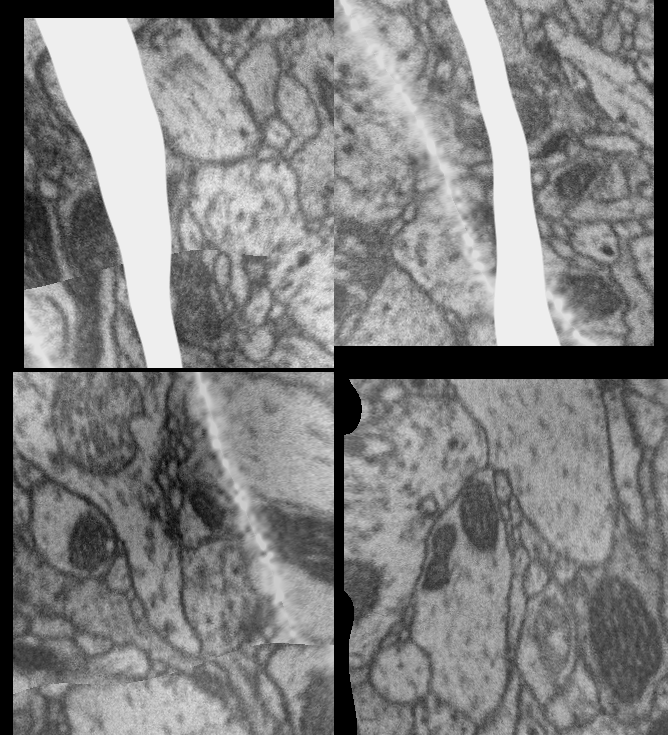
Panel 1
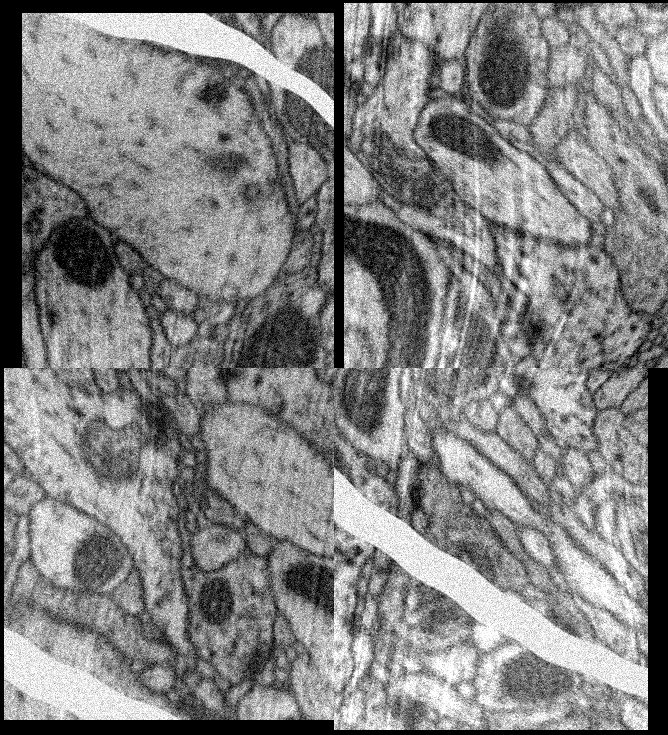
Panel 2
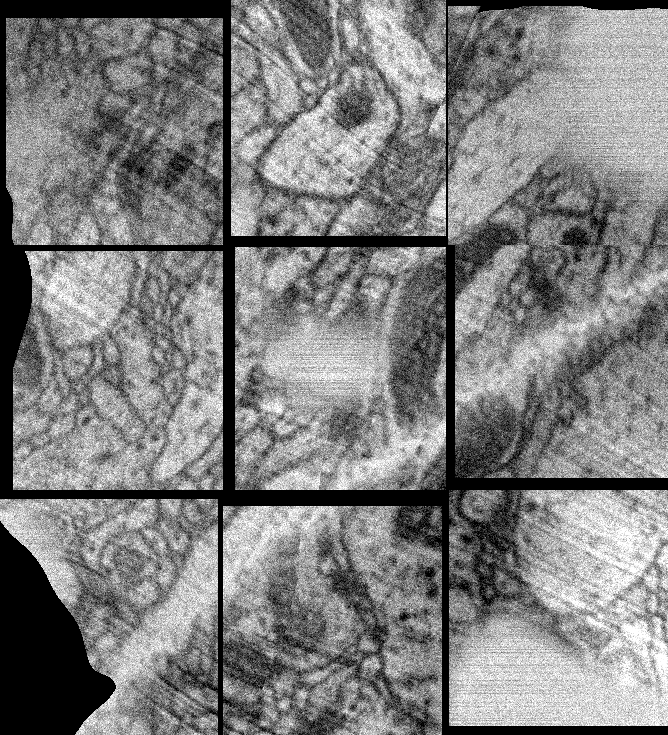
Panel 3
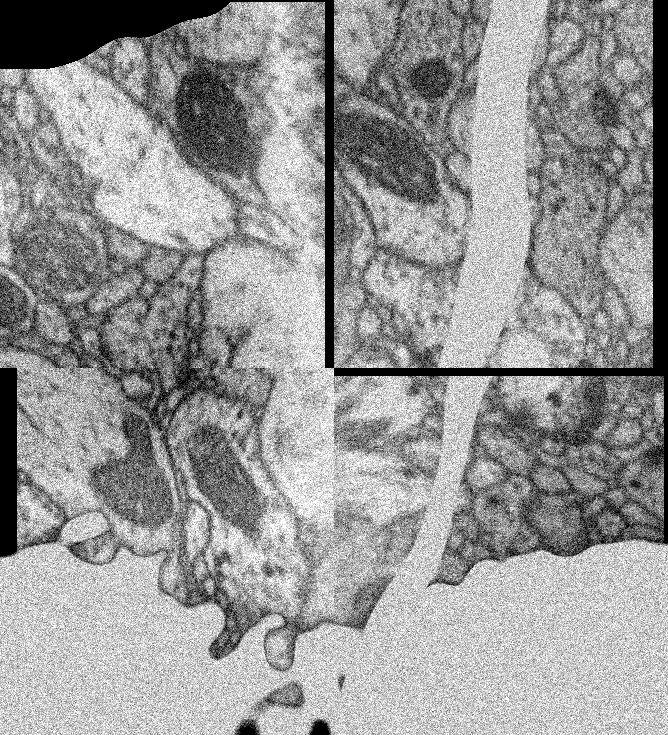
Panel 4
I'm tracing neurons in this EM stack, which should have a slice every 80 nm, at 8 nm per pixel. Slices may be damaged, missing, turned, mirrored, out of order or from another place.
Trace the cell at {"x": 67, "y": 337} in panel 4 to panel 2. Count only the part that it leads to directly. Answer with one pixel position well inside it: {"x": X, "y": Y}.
{"x": 128, "y": 595}

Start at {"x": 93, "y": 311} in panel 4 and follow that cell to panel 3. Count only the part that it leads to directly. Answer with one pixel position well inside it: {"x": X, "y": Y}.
{"x": 570, "y": 191}

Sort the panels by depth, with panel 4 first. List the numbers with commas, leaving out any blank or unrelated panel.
4, 2, 3, 1

